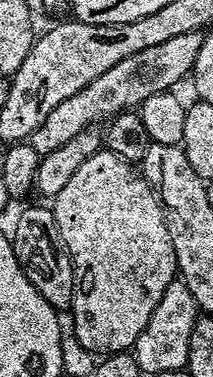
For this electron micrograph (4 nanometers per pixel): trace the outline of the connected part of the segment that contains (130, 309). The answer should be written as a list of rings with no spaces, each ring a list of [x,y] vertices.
[[[101,149],[74,172],[74,177],[70,177],[70,182],[51,200],[50,206],[54,221],[58,221],[58,233],[64,248],[72,258],[72,272],[76,278],[70,304],[71,334],[76,335],[78,341],[96,357],[131,352],[142,329],[146,329],[146,321],[150,321],[150,313],[154,313],[158,301],[162,301],[166,285],[170,285],[178,275],[174,245],[170,241],[168,222],[164,219],[160,200],[133,164]]]

